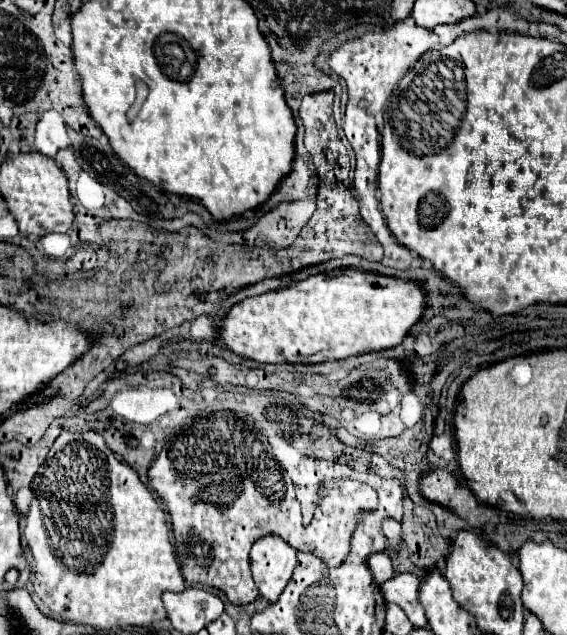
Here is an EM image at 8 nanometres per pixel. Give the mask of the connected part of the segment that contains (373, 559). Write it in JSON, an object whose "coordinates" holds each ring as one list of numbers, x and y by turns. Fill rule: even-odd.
{"coordinates":[[381,552,379,556,377,554,369,556,367,566,369,566,369,570,373,572,373,576,375,576,375,580,379,584,383,584,383,582,387,582,387,580,391,580,395,576,395,570,391,566,391,558,389,558,387,552]]}

